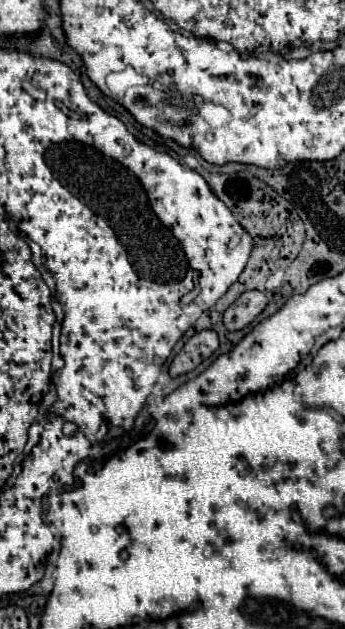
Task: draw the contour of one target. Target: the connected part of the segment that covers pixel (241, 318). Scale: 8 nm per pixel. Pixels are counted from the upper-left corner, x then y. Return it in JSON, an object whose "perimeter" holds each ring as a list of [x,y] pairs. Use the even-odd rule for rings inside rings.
{"perimeter":[[[245,291],[233,305],[223,313],[223,323],[229,331],[247,327],[267,305],[267,297],[261,291]]]}

